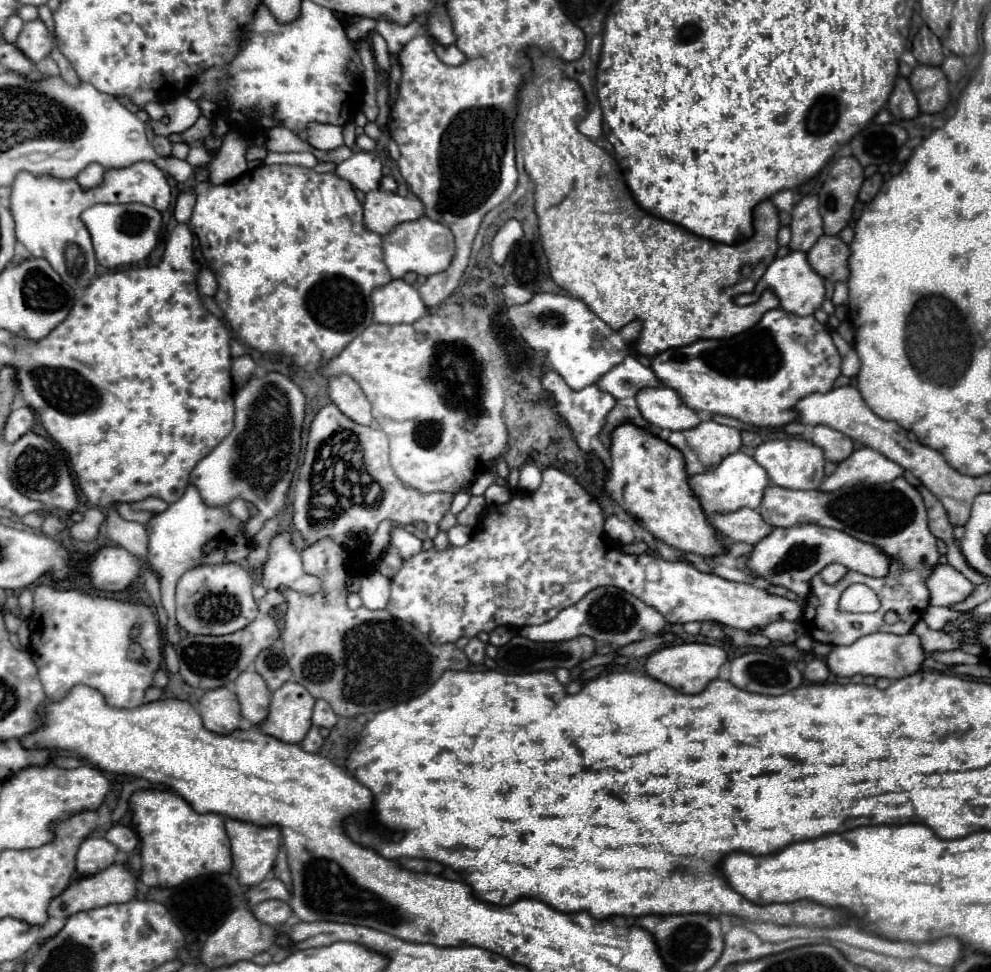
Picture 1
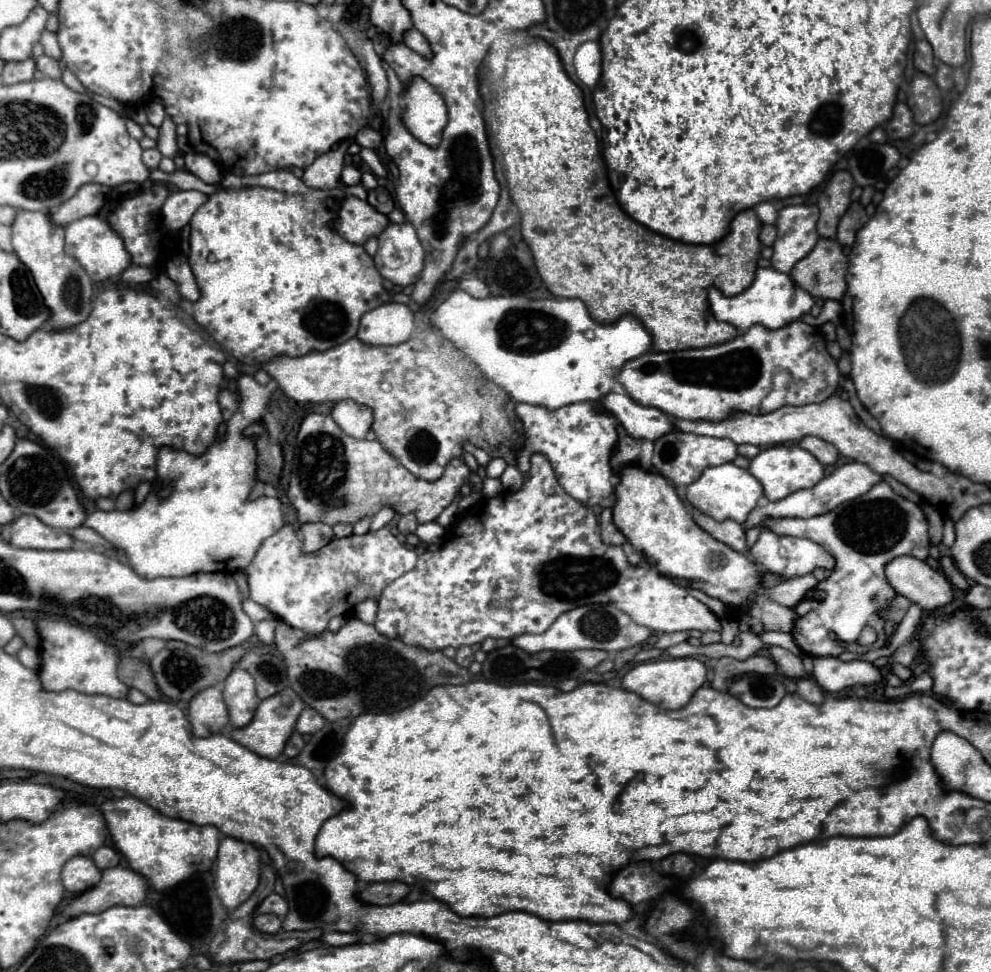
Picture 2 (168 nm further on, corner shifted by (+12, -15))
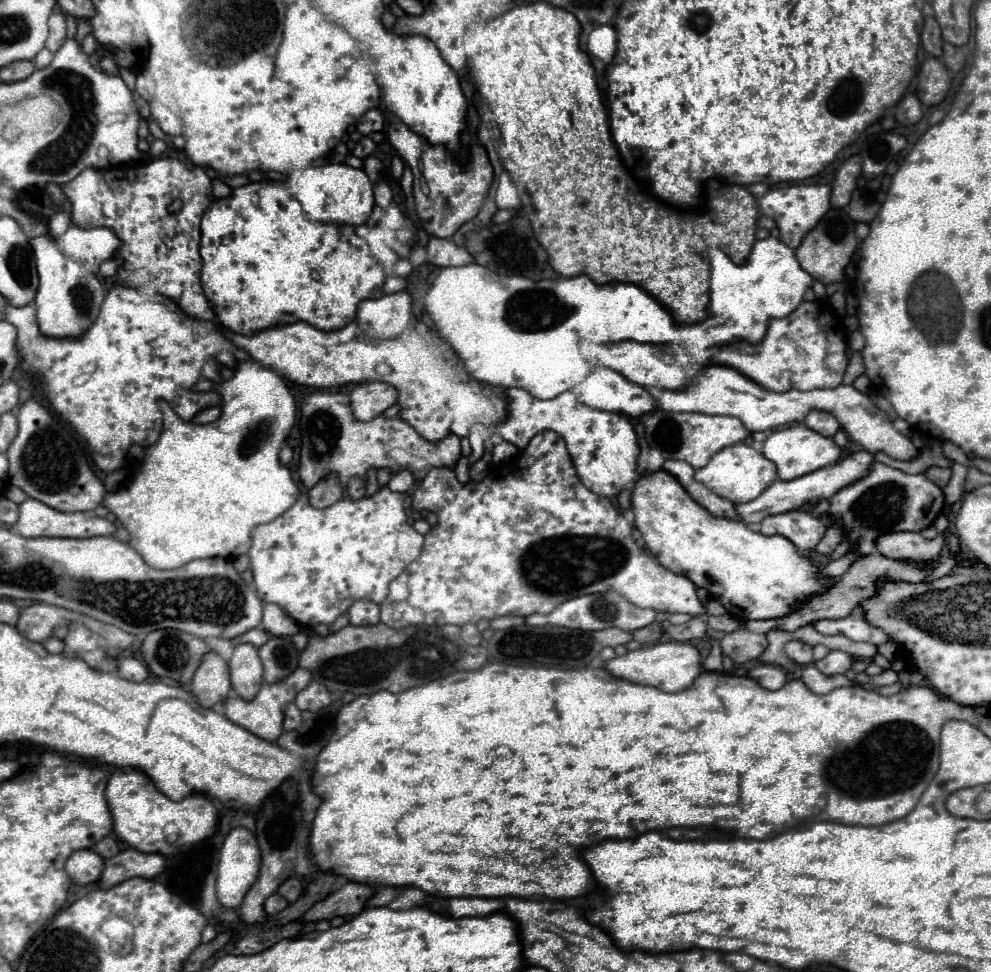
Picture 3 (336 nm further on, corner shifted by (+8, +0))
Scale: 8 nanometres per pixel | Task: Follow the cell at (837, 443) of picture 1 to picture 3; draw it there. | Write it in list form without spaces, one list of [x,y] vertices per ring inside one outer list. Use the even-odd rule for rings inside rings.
[[[811,410],[803,422],[807,428],[813,428],[815,432],[821,432],[823,436],[835,436],[839,430],[839,422],[833,414],[823,410]]]

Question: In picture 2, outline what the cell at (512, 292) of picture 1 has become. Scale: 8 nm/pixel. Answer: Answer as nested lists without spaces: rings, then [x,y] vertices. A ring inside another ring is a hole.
[[[463,279],[459,283],[459,287],[463,291],[467,291],[471,297],[477,297],[477,299],[487,299],[491,295],[489,289],[487,289],[487,285],[481,279]]]

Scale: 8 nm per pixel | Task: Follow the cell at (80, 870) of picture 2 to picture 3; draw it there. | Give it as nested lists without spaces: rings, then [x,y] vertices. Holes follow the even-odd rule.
[[[77,850],[65,864],[67,874],[77,884],[93,884],[99,880],[103,872],[103,858],[97,856],[93,850]]]

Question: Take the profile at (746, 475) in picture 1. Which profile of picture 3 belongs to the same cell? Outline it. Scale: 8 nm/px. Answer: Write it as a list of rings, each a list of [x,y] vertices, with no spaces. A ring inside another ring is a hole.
[[[739,442],[717,452],[705,468],[699,468],[695,472],[695,480],[705,484],[717,496],[731,500],[733,504],[741,504],[741,502],[755,500],[769,484],[777,480],[777,466],[771,460],[767,460],[761,452],[757,452],[755,448]]]

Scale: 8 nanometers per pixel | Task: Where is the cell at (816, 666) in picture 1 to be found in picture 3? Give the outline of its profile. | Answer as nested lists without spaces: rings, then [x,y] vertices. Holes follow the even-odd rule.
[[[809,664],[809,666],[803,668],[801,680],[803,680],[803,684],[805,684],[811,692],[815,692],[815,694],[829,694],[829,692],[835,690],[835,688],[855,684],[855,682],[851,682],[847,676],[841,676],[841,674],[839,674],[839,676],[825,676],[825,674],[821,674],[813,664]]]

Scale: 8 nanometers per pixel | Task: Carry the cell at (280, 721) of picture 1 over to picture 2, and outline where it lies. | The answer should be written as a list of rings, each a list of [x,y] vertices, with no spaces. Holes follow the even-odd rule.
[[[285,689],[269,699],[263,699],[255,711],[253,721],[247,727],[233,729],[231,737],[233,737],[233,741],[241,743],[243,747],[249,747],[253,753],[257,753],[261,757],[277,759],[283,753],[291,733],[295,731],[295,723],[303,709],[305,709],[305,703],[301,703],[301,699],[297,699],[297,693],[293,689]]]

